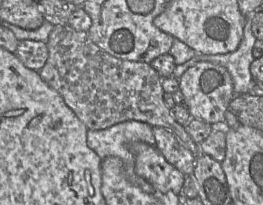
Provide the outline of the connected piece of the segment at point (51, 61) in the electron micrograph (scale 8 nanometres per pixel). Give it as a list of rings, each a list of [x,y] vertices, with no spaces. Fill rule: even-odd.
[[[68,24],[54,25],[46,44],[49,55],[39,75],[63,97],[88,129],[105,129],[123,121],[138,120],[169,130],[194,157],[201,154],[200,145],[171,115],[163,99],[162,78],[150,63],[114,57],[95,44],[88,32],[77,31]]]

